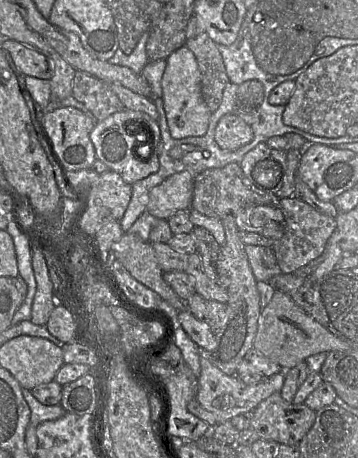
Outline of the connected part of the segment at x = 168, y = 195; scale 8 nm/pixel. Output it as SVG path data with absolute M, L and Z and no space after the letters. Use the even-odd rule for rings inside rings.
M184 170L166 178L149 192L146 210L157 219L168 220L180 210L190 209L195 176Z

